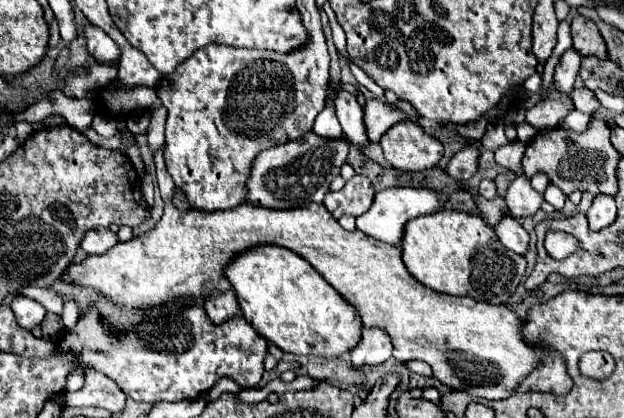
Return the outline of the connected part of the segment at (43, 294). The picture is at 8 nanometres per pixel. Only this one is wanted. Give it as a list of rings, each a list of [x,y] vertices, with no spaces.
[[[26,285],[26,287],[19,289],[18,294],[38,301],[47,311],[62,315],[63,301],[54,290],[47,287],[40,288]]]

